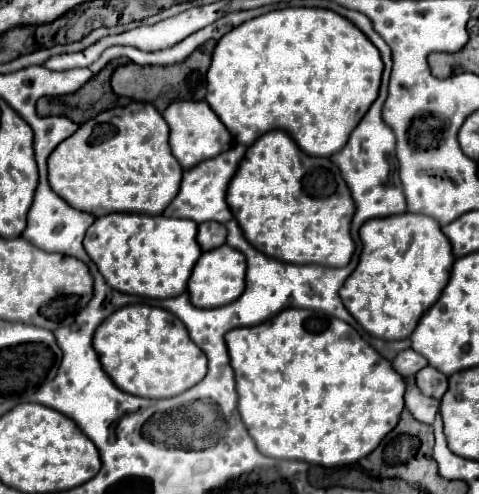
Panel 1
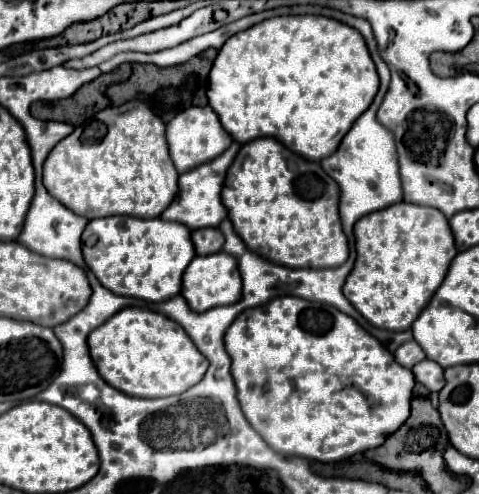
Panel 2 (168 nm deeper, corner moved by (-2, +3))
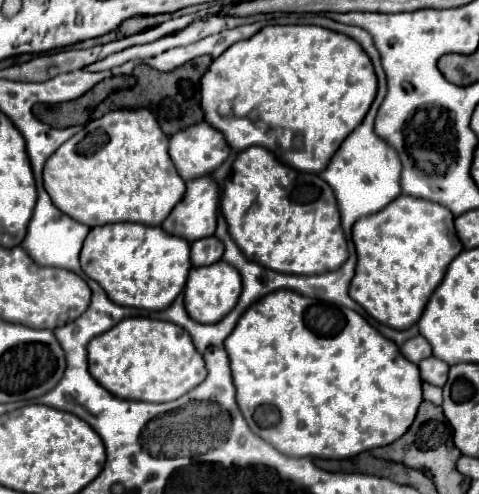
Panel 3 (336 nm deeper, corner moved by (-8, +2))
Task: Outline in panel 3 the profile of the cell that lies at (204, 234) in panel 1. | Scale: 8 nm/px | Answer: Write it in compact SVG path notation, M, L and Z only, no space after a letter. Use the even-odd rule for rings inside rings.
M214 236L196 240L190 244L190 262L194 268L214 264L214 262L222 260L222 254L224 254L224 246Z

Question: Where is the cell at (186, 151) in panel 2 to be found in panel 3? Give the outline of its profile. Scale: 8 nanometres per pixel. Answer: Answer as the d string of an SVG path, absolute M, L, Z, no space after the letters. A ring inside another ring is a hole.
M198 122L170 136L170 158L182 180L212 174L228 156L230 148L224 136L206 122Z

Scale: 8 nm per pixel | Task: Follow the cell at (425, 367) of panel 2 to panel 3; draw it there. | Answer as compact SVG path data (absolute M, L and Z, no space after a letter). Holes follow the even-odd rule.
M434 356L422 360L422 362L418 364L418 368L420 368L420 376L422 376L424 382L430 382L430 384L434 384L434 386L444 386L446 380L448 380L448 370L450 370L450 366L448 366L446 362L434 358Z

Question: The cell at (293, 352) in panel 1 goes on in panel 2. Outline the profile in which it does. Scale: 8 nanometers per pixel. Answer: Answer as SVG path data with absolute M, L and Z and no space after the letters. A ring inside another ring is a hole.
M280 297L262 307L242 311L224 335L232 359L238 401L250 425L282 455L298 455L322 463L344 461L356 453L380 447L410 415L414 375L396 363L394 355L352 317L336 307L298 297ZM272 369L288 369L286 381L272 381Z

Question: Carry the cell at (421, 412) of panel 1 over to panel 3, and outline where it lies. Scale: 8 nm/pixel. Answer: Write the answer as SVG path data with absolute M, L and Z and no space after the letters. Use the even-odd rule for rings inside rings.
M414 336L414 338L406 340L400 346L400 352L414 364L418 364L420 360L432 356L432 348L430 348L430 344L428 344L428 340L424 336Z

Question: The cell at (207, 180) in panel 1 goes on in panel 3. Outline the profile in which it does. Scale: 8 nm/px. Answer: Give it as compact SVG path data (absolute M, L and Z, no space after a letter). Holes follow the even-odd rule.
M200 178L186 182L184 198L174 206L170 216L162 222L162 230L180 236L186 242L194 242L212 236L216 230L218 188L212 178Z

